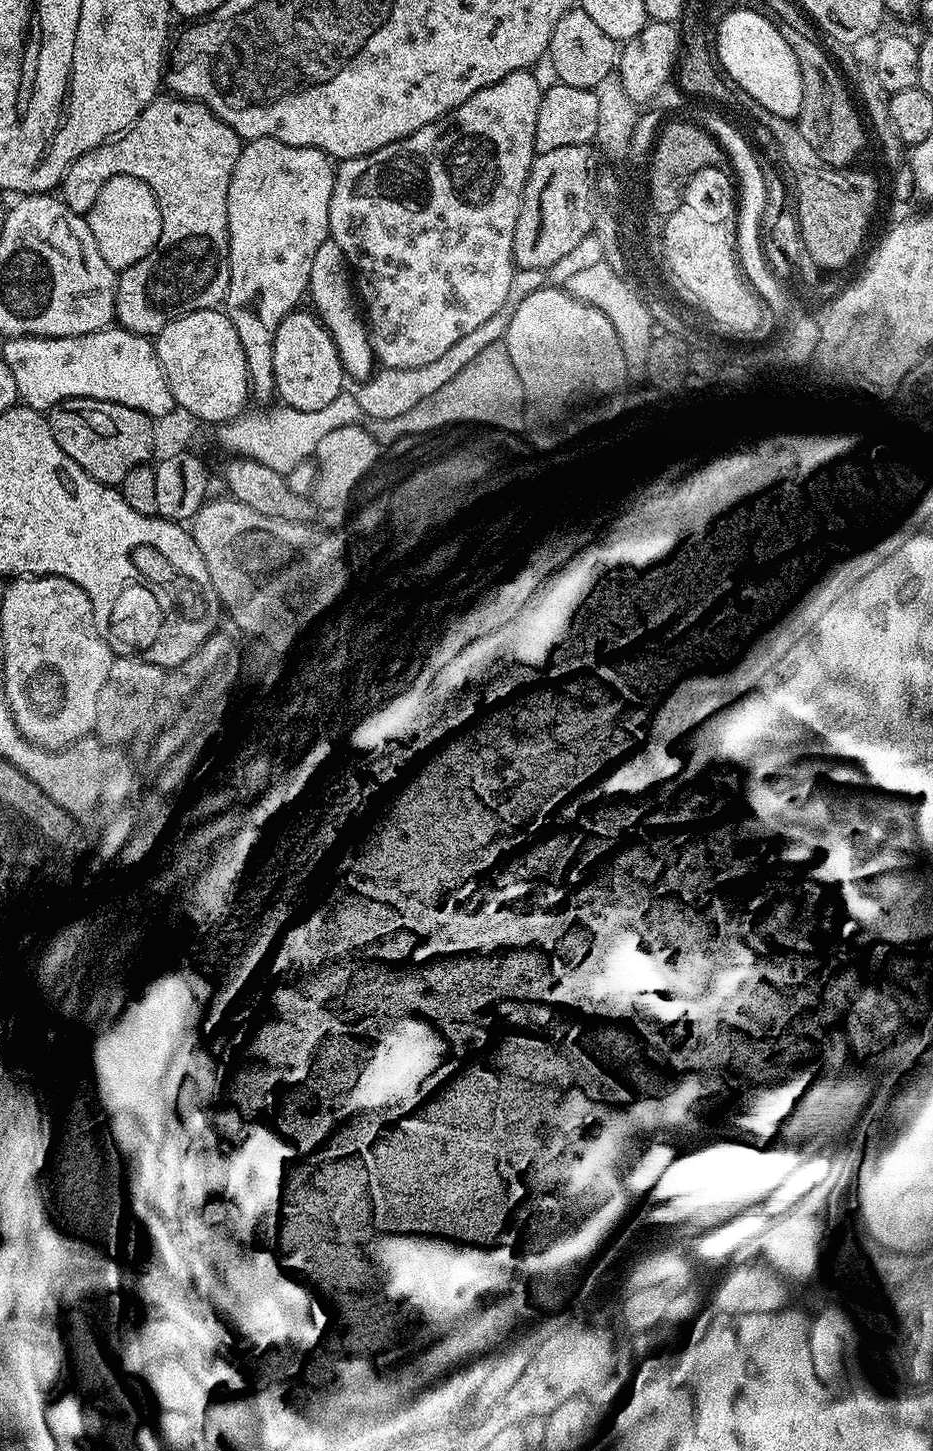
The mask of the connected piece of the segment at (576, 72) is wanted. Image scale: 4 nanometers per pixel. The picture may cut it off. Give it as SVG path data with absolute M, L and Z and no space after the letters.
M573 6L558 18L550 34L546 60L552 63L557 81L566 86L595 89L604 78L613 75L618 64L618 44L594 23L594 18L579 6Z

